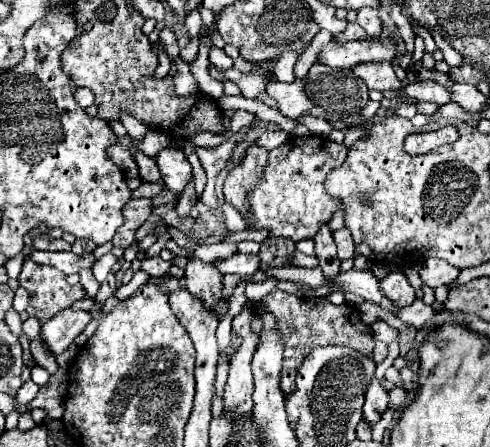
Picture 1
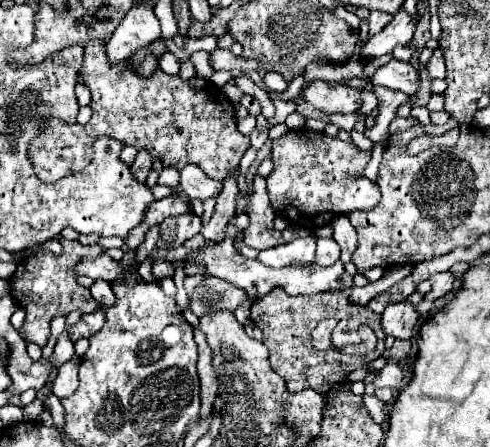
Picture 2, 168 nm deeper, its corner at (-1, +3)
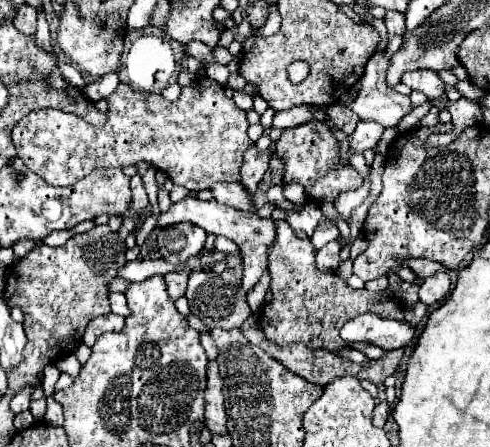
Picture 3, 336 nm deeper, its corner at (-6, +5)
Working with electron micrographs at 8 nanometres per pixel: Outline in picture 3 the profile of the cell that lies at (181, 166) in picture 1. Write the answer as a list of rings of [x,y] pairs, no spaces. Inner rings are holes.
[[[218,182],[212,186],[214,200],[238,210],[252,210],[254,202],[248,198],[248,194],[242,190],[238,182]]]

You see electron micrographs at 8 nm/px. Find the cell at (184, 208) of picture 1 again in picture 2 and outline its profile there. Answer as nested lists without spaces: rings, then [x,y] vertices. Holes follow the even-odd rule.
[[[185,214],[169,218],[159,226],[157,248],[179,248],[201,230],[201,218],[195,214]]]

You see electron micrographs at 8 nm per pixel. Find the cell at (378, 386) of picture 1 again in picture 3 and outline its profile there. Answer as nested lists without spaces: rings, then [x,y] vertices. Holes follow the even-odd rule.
[[[380,402],[376,408],[374,408],[374,426],[382,428],[386,424],[386,418],[390,414],[390,406],[386,402]]]

